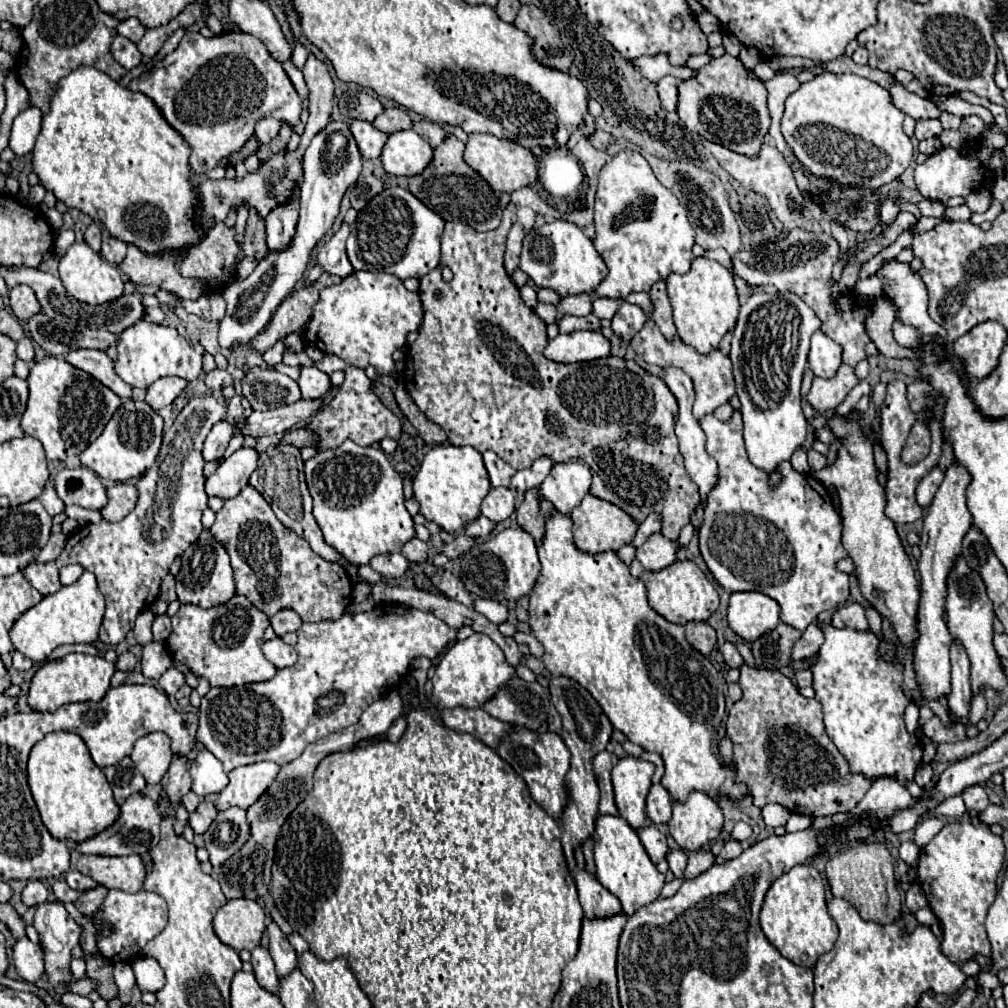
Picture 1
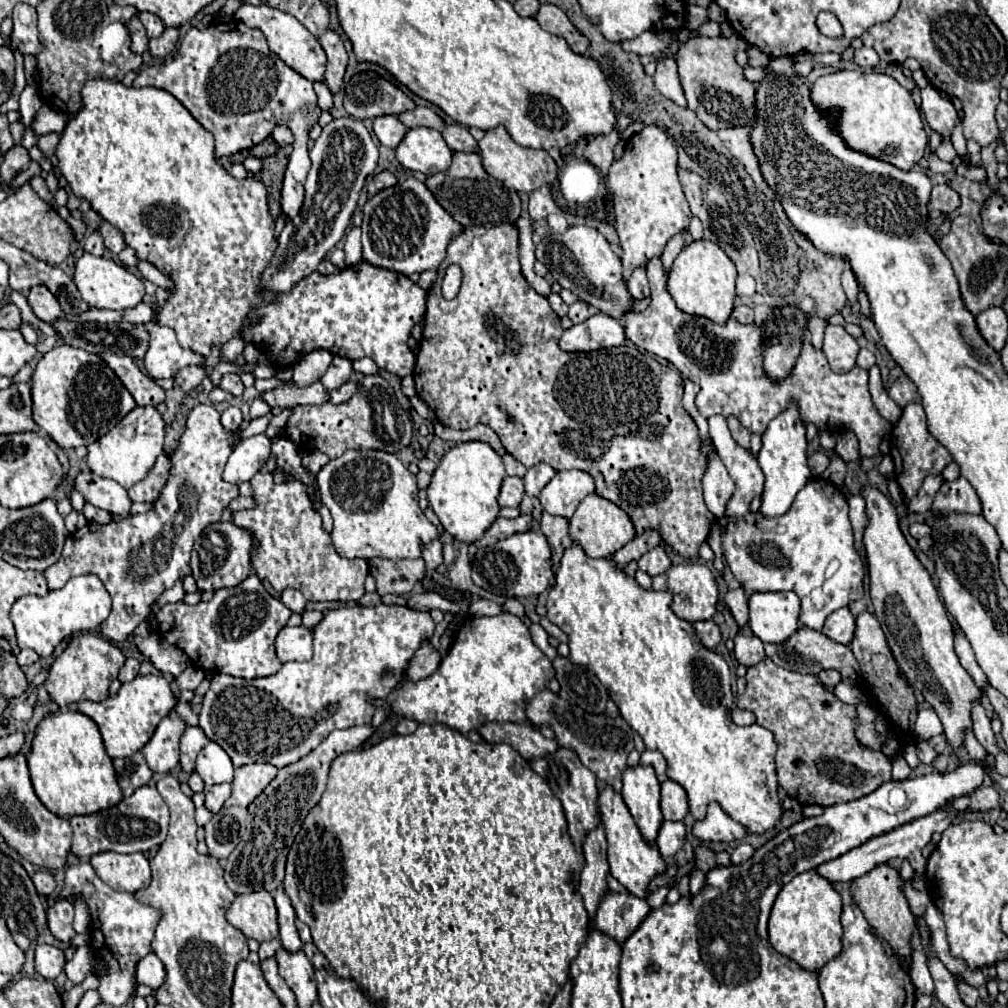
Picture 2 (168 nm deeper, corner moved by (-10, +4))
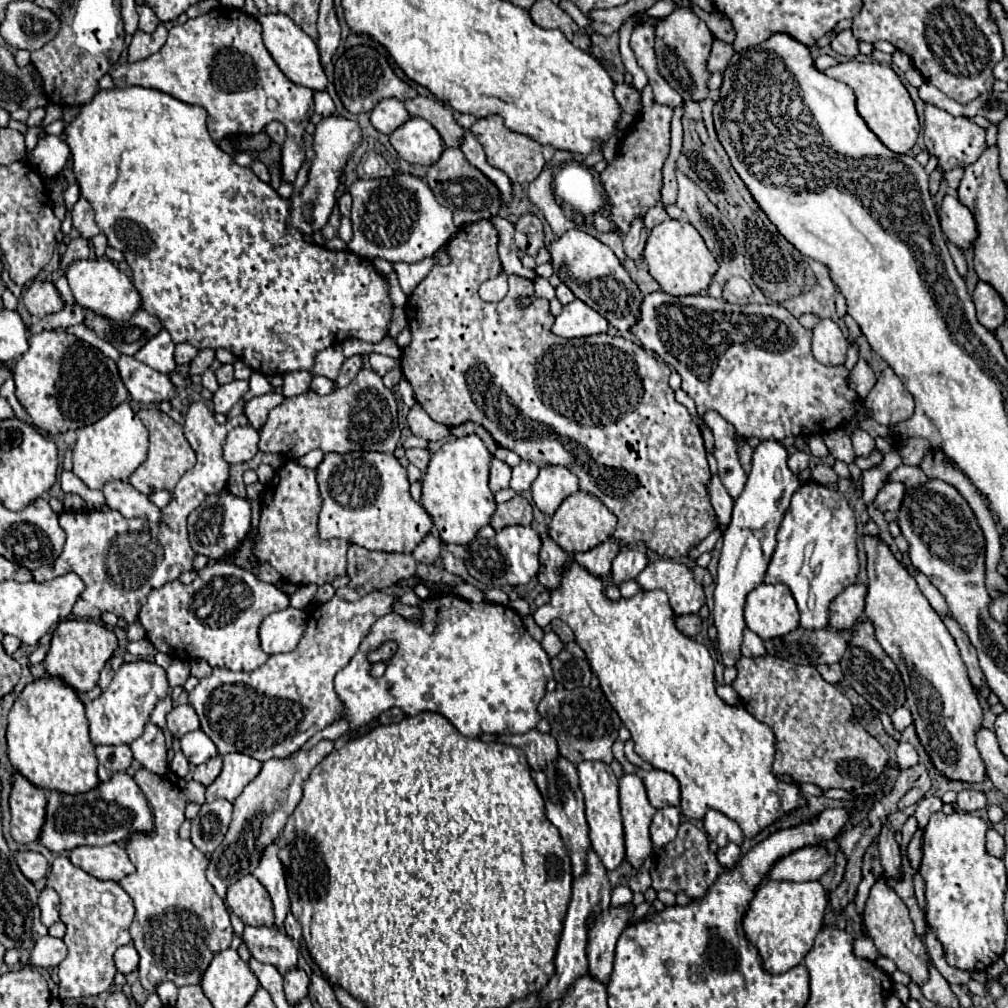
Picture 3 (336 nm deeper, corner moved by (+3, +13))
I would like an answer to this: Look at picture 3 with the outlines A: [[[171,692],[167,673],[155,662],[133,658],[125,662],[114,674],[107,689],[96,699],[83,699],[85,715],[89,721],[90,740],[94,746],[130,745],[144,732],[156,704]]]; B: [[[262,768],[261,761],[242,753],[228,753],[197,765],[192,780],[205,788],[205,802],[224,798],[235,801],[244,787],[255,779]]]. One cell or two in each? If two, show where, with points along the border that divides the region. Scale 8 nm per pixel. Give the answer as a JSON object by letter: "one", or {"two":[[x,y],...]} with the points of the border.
{"A":"one","B":{"two":[[222,756],[221,770],[205,788]]}}

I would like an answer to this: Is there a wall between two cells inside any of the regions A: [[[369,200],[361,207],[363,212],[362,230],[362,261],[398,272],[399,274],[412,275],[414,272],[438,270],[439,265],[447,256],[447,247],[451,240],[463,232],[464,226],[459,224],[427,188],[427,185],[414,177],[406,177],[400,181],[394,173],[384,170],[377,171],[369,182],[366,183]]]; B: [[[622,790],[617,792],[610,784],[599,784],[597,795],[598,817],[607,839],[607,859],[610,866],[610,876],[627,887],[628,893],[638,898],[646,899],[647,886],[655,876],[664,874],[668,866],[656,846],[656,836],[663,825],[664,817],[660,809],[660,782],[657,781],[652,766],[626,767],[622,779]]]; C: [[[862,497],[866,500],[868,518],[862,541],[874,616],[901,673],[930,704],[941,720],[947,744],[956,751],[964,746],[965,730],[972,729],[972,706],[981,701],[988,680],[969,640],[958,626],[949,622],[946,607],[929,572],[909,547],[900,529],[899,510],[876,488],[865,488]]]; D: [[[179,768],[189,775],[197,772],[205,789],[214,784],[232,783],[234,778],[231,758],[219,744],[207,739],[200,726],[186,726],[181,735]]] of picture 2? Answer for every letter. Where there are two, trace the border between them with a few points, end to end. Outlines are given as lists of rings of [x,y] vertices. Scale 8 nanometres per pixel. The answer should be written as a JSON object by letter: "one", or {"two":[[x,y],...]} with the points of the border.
{"A":{"two":[[399,180],[384,187],[369,197]]},"B":{"two":[[620,792],[640,835],[648,843],[655,845]]},"C":{"two":[[955,626],[953,628],[954,651],[962,667],[972,677],[981,691]]},"D":{"two":[[209,741],[198,752],[194,771]]}}

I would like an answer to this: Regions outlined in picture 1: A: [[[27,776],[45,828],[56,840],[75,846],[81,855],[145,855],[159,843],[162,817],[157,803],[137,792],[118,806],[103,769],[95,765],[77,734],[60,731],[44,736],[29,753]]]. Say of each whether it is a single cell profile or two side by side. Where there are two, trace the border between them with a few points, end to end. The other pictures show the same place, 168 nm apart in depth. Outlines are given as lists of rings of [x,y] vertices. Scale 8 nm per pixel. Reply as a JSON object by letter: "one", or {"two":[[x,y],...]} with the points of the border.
{"A":{"two":[[120,806],[119,815],[111,824],[93,837],[84,839],[74,845]]}}

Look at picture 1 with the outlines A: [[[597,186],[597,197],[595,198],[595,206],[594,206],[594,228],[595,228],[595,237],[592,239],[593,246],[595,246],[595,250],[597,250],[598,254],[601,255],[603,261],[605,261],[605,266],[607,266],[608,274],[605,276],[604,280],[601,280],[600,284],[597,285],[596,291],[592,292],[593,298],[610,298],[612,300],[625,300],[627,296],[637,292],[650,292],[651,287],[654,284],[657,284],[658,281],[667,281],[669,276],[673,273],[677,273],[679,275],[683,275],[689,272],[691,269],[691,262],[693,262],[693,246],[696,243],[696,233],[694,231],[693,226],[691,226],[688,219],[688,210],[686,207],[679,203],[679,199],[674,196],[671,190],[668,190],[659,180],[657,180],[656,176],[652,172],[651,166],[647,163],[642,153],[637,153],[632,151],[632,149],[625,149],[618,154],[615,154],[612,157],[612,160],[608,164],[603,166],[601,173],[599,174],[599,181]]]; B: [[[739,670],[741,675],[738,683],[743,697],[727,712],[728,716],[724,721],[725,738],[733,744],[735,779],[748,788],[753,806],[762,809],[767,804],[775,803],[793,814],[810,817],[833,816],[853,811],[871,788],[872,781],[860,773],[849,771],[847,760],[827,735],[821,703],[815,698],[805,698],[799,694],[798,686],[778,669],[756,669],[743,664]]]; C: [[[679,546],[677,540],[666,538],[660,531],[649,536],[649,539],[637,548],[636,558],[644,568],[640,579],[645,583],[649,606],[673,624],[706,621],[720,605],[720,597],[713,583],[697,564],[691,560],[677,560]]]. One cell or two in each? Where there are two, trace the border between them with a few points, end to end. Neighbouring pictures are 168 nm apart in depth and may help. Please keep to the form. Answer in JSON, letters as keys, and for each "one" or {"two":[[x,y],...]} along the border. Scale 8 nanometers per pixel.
{"A":"one","B":"one","C":{"two":[[676,559],[673,563],[661,569],[654,571],[644,570]]}}

